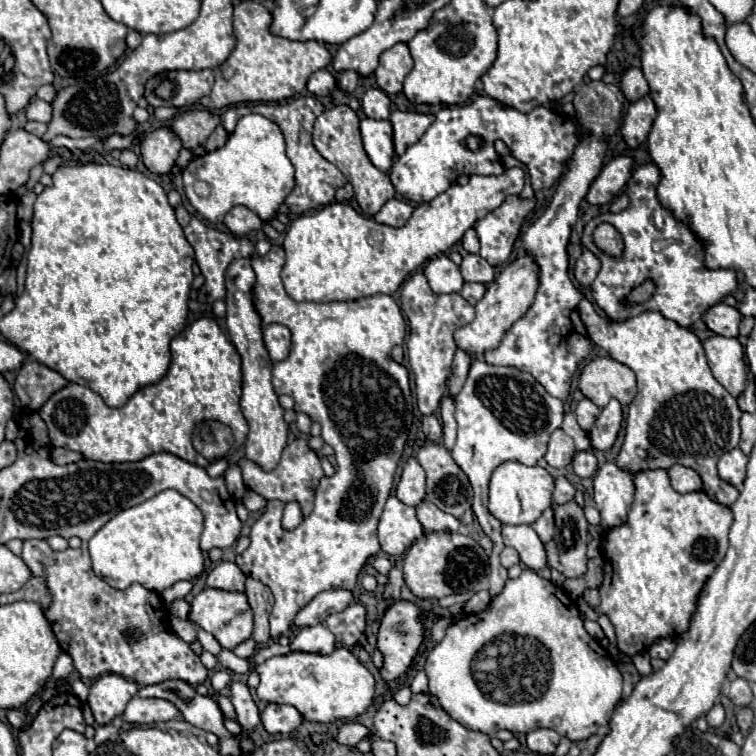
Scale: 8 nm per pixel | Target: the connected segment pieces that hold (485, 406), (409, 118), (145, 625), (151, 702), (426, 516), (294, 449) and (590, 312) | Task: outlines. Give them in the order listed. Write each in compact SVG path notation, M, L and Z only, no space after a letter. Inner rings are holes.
M475 360L471 364L467 382L455 398L457 402L457 442L451 450L457 466L469 476L473 486L473 514L481 524L481 530L493 540L493 554L489 558L491 576L489 576L489 594L495 598L505 582L509 580L507 570L499 564L499 552L505 548L501 540L501 522L487 510L488 488L491 472L507 462L517 460L521 464L537 464L547 448L547 440L553 430L561 426L563 420L563 402L549 396L545 388L529 374L513 366L491 366L485 360Z
M391 112L391 124L393 124L393 144L395 144L395 154L401 156L411 144L415 144L429 124L433 122L433 116L427 114L417 114L417 112Z
M25 540L23 542L23 562L29 564L29 570L37 578L45 578L47 590L51 594L51 604L45 608L45 618L49 620L59 646L73 658L75 670L83 680L95 680L103 674L119 674L137 684L159 684L163 680L181 678L193 686L207 680L209 670L203 666L201 658L183 642L175 632L171 632L167 616L169 610L163 598L157 592L143 588L141 584L133 584L127 590L113 590L101 578L97 578L91 570L89 552L85 544L81 548L67 548L63 552L55 552L47 540ZM127 630L133 632L133 642L127 640Z
M133 696L121 718L131 724L157 724L157 722L175 720L179 716L181 716L179 708L169 700Z
M423 500L417 508L417 518L429 532L443 532L443 530L457 530L459 520L441 512L435 504L429 504L429 500Z
M293 440L291 444L287 444L287 448L283 450L283 456L281 456L281 462L271 472L263 472L257 464L253 464L249 460L239 460L239 466L241 466L245 486L249 490L257 492L259 496L263 496L265 500L281 500L281 502L293 502L295 500L301 506L303 518L307 518L313 512L315 490L319 486L319 480L323 478L323 468L321 468L321 460L307 446L305 440Z
M581 300L579 314L581 314L581 320L583 320L587 332L589 332L589 338L599 348L603 348L613 360L629 366L637 376L637 394L629 404L625 442L623 442L623 448L615 462L621 464L621 468L629 468L631 472L641 472L641 470L651 470L651 468L671 468L673 464L693 468L701 476L705 490L711 490L711 494L707 494L707 496L711 500L731 508L739 496L739 490L733 488L731 484L727 484L725 480L721 480L717 476L715 466L717 466L717 460L725 452L737 448L739 418L743 412L739 410L737 400L713 378L699 338L691 330L681 328L681 326L673 324L671 320L663 318L659 312L643 312L627 322L605 322L595 312L595 308L589 300Z

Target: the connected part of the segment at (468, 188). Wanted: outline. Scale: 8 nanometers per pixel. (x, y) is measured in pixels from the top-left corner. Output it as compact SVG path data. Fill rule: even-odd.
M507 168L499 176L469 176L465 186L453 184L431 202L419 204L405 228L377 224L357 214L349 204L327 204L323 210L291 222L283 248L287 262L281 278L297 302L345 302L375 294L393 294L403 280L433 256L457 244L479 218L499 208L511 194L523 190L523 170Z

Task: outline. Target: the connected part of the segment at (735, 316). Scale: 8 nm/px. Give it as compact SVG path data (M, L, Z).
M723 302L711 306L705 316L703 316L705 324L709 330L721 334L721 336L737 336L737 328L741 322L741 314L737 312L737 308L727 306Z

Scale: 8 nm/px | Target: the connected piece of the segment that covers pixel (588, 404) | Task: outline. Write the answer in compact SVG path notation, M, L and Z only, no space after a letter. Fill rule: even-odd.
M583 398L583 400L577 404L577 408L575 408L577 424L581 426L581 430L589 432L589 428L595 424L595 418L599 416L599 412L601 412L601 410L599 410L591 400Z

